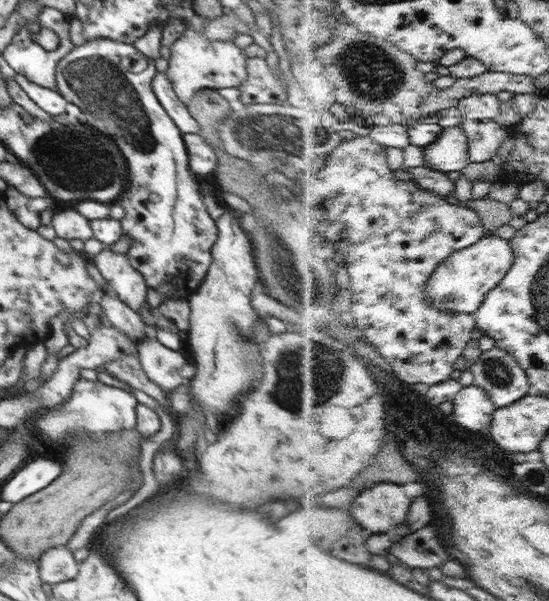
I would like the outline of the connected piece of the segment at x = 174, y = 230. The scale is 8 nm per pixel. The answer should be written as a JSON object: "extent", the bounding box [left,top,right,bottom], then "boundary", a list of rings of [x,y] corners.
{"extent":[55,39,218,300],"boundary":[[[90,39],[60,60],[55,73],[56,91],[81,108],[82,123],[96,127],[96,131],[104,131],[125,157],[129,182],[115,203],[125,211],[119,221],[123,233],[133,239],[127,253],[128,262],[142,273],[146,286],[157,289],[165,300],[188,300],[202,284],[210,268],[212,246],[218,237],[218,228],[200,198],[199,180],[192,176],[189,168],[189,153],[183,133],[152,91],[151,83],[157,74],[155,61],[142,55],[133,44],[111,39]]]}

